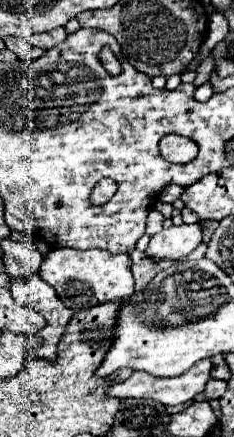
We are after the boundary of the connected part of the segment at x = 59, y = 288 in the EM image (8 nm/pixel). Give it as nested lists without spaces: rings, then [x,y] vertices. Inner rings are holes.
[[[53,249],[45,255],[41,265],[41,279],[47,281],[59,299],[73,311],[95,307],[107,301],[119,301],[135,293],[129,255],[109,255],[109,251],[89,249]]]

